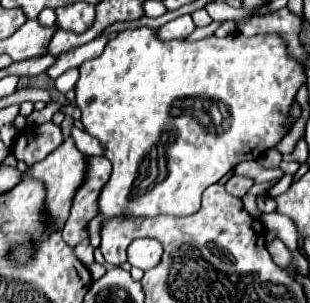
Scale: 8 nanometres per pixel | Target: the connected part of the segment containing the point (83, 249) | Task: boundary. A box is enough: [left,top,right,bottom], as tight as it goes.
[74,241,94,265]

